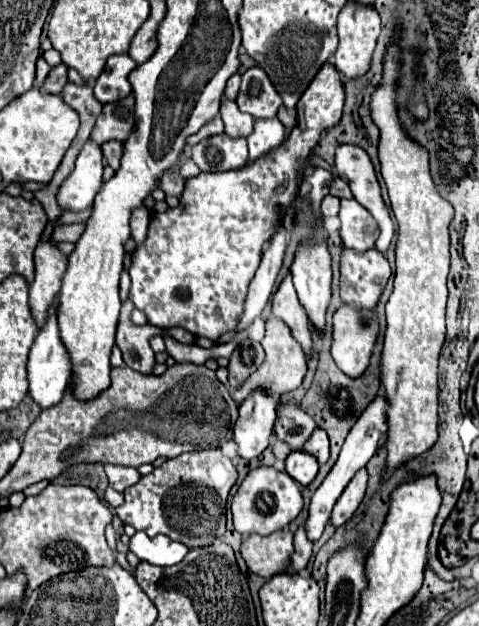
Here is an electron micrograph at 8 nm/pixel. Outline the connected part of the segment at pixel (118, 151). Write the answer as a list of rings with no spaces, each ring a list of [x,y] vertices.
[[[108,141],[102,145],[102,153],[104,159],[108,161],[108,165],[116,171],[120,167],[120,155],[122,155],[122,143],[120,141]]]

